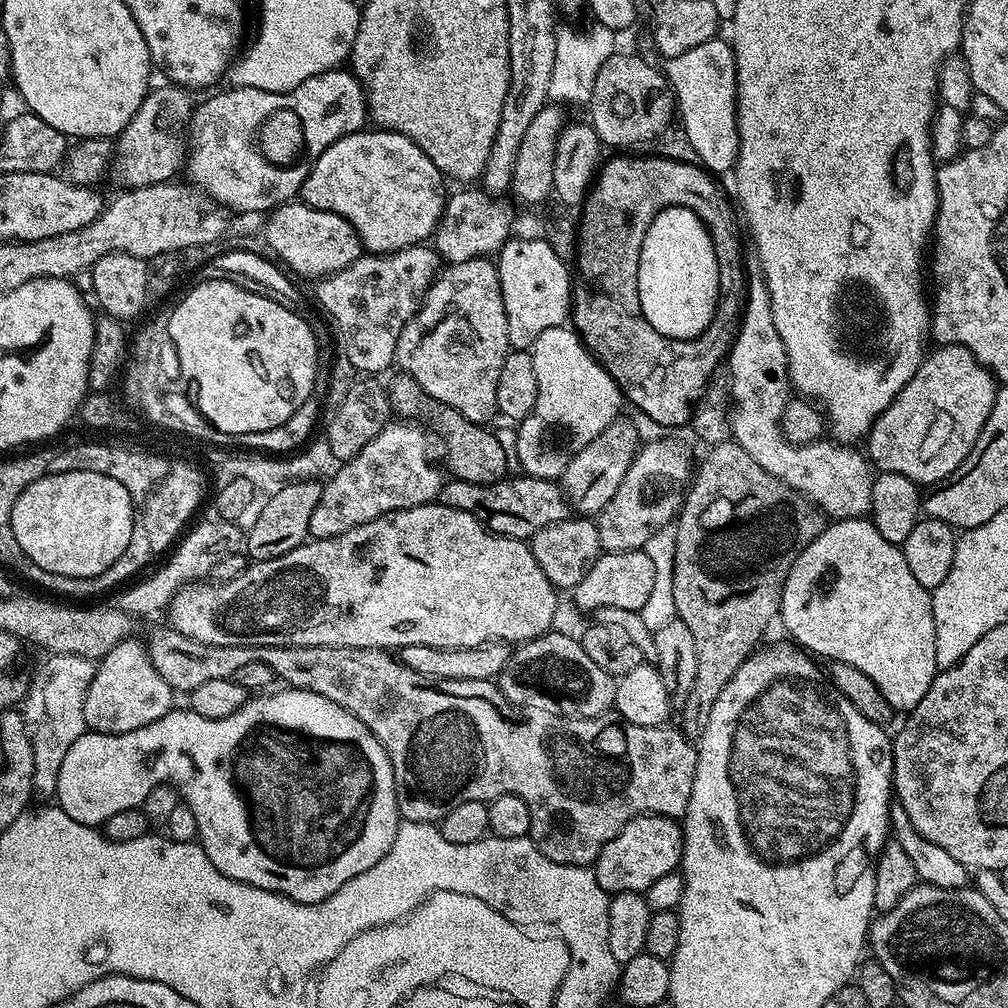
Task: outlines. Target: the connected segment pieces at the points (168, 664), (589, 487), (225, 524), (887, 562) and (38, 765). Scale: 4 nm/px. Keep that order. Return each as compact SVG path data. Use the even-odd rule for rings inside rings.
M170 626L163 627L156 628L149 634L148 640L146 639L146 649L154 670L158 670L158 674L171 686L173 693L190 693L194 690L194 686L200 686L202 682L212 682L214 678L227 680L234 674L234 670L238 670L238 666L249 662L266 662L266 666L270 666L270 670L274 670L277 681L283 682L287 687L317 692L330 698L330 702L338 702L338 706L350 710L350 714L357 716L386 750L386 754L390 758L390 766L394 770L394 786L400 815L404 820L413 820L416 824L439 822L446 814L450 814L450 810L454 810L454 806L459 806L462 802L474 802L475 800L487 802L502 794L514 794L518 798L522 798L522 802L526 802L526 806L530 810L528 836L536 845L536 849L547 860L553 860L556 864L566 864L569 868L582 868L591 865L606 846L606 842L614 839L634 817L651 814L680 818L683 817L686 806L690 802L696 773L697 745L676 726L672 726L672 728L668 728L669 726L659 728L638 726L612 710L605 712L602 716L591 716L590 718L564 716L551 707L543 708L540 704L532 704L529 708L516 708L513 712L503 712L500 708L506 707L508 700L504 697L502 689L495 688L497 685L493 681L426 678L426 674L418 674L418 670L410 670L410 666L406 666L391 651L383 648L331 648L330 646L294 646L293 644L286 646L210 646L186 638L186 634L182 634Z
M618 418L610 422L610 426L606 426L606 430L598 434L598 438L594 438L594 442L578 450L578 454L574 454L574 458L566 466L562 477L562 491L573 513L583 514L588 518L595 517L606 506L606 502L614 498L622 478L626 478L626 470L636 456L641 440L635 426L624 419Z
M211 518L206 522L194 527L190 534L185 533L181 540L173 547L174 551L166 564L162 565L157 572L149 574L145 580L137 579L136 585L125 587L125 592L118 600L118 606L129 616L152 616L155 612L163 613L172 596L183 583L194 582L203 579L212 567L214 567L222 554L236 554L242 548L236 545L236 536L242 536L243 530L235 521ZM188 534L188 535L187 535ZM140 580L140 581L139 581Z
M871 519L836 520L829 523L824 532L818 534L818 538L814 538L814 542L810 542L810 546L806 546L806 550L802 550L802 554L798 554L798 558L786 578L786 586L782 590L779 619L784 620L785 630L793 636L789 637L809 653L815 654L817 657L829 656L829 661L837 664L858 666L858 670L862 670L862 674L866 674L866 678L870 678L870 682L874 682L874 686L878 686L878 690L882 690L886 702L890 702L893 710L900 710L900 708L911 710L914 706L918 706L918 702L922 702L926 690L930 690L930 682L936 677L938 671L934 654L936 631L934 630L931 591L924 588L922 582L918 582L918 578L914 578L914 574L910 574L910 566L906 566L903 547L886 542L886 538L882 538L882 534L878 534L878 530L872 525Z
M49 655L40 664L40 669L29 679L22 701L24 724L28 727L28 737L32 743L34 756L34 778L32 787L37 793L55 793L58 786L58 770L66 750L84 735L84 703L86 690L96 673L96 664L81 656Z

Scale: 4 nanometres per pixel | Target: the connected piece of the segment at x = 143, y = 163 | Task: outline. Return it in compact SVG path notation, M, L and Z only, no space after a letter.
M165 84L162 88L151 89L144 97L142 106L134 114L134 118L127 123L123 131L116 138L114 144L114 168L120 171L120 180L126 188L142 188L146 185L167 183L175 174L179 164L181 167L186 140L186 123L194 110L194 100L191 100L189 89Z

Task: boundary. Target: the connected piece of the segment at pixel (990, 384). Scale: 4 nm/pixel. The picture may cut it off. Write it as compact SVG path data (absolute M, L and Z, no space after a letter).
M946 344L935 350L925 355L914 378L872 423L866 437L867 459L880 472L902 474L918 486L935 486L958 470L990 418L998 387L996 377L966 346Z

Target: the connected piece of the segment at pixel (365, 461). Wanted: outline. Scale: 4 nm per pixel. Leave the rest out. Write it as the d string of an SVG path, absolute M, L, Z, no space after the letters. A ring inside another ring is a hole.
M390 422L353 460L343 461L338 474L326 480L322 498L310 514L308 535L313 540L346 534L359 524L370 522L387 512L433 503L440 495L442 475L428 461L424 436L412 422Z

